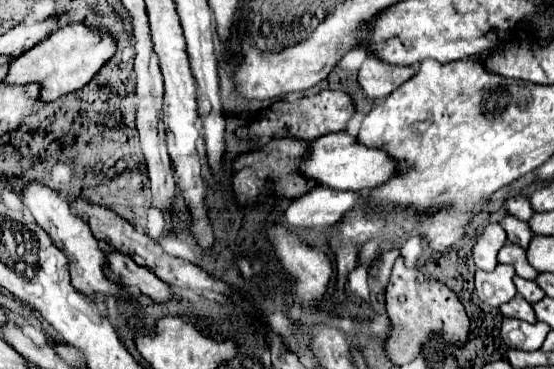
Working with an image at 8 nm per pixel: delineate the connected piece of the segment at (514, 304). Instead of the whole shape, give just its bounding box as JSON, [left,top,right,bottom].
[499,295,537,323]

